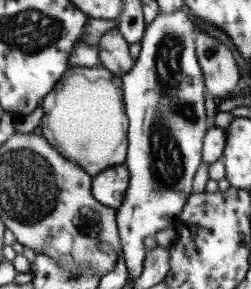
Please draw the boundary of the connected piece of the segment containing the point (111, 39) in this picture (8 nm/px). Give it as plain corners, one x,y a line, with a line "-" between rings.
118,25
103,35
100,49
101,65
117,76
125,76
135,67
136,59
131,56
130,44
118,30

